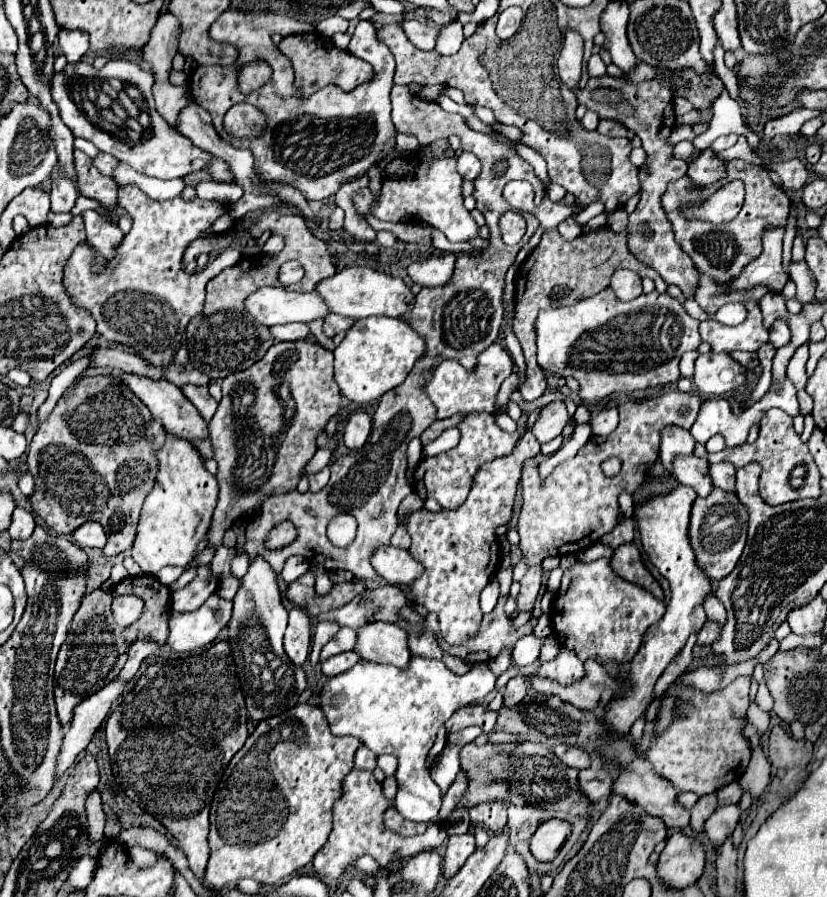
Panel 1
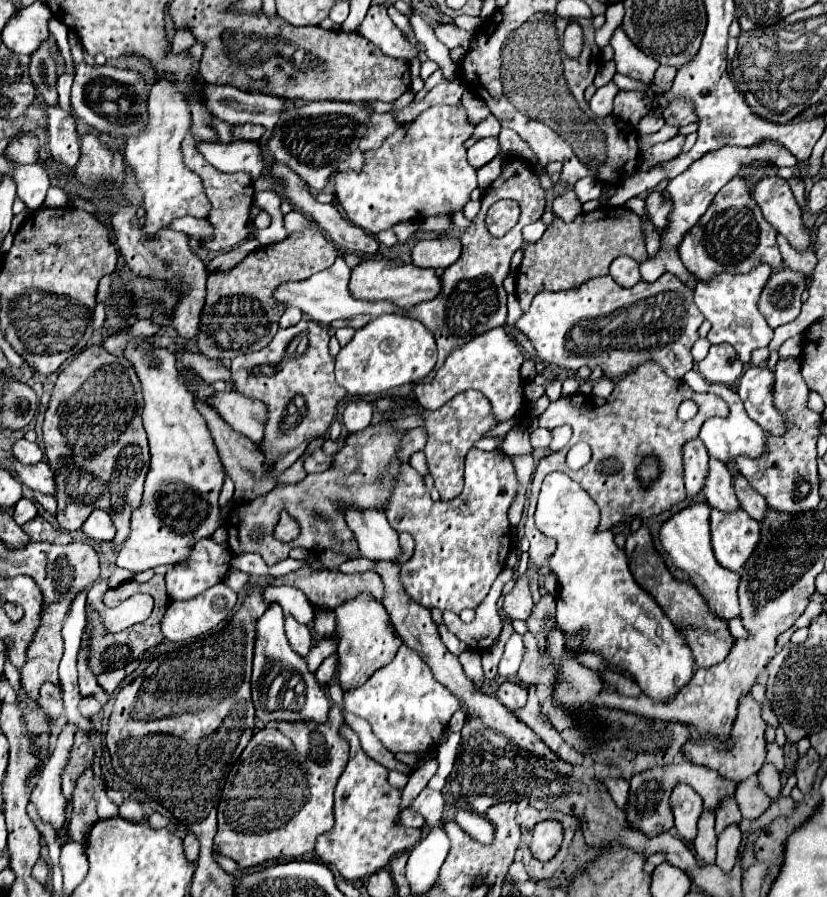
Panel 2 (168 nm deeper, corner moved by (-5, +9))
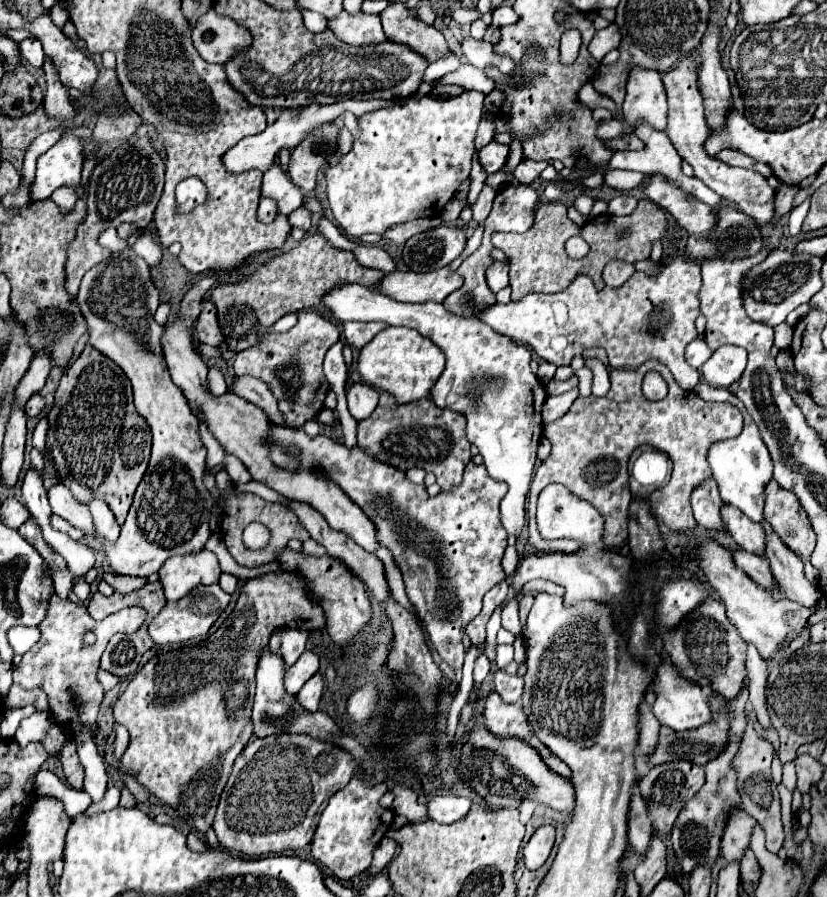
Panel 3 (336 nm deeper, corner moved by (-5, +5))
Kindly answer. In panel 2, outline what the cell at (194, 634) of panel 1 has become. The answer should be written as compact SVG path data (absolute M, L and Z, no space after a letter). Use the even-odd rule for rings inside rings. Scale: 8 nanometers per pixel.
M223 582L211 586L209 590L205 590L197 598L183 600L183 602L171 602L171 606L167 608L167 612L161 620L163 636L171 642L185 642L185 640L197 638L197 636L205 634L207 630L215 628L219 622L227 620L231 616L235 604L237 604L237 594L231 588L227 588Z

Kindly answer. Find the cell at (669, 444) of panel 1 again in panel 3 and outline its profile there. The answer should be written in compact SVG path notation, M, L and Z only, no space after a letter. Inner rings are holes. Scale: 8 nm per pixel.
M707 480L699 488L695 488L695 492L691 496L691 506L693 506L695 520L699 526L703 526L707 530L727 532L727 528L723 526L723 520L721 520L723 500L719 496L715 480Z

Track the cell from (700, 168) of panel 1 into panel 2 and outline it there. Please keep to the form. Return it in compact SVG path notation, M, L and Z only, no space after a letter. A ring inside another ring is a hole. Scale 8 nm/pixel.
M759 142L759 146L723 146L719 150L711 150L711 154L705 154L703 158L695 160L683 174L675 176L673 180L669 180L667 184L667 194L673 200L673 212L669 216L669 226L661 236L661 248L654 258L648 258L647 262L641 264L641 278L645 282L653 282L657 280L663 272L669 271L671 261L676 261L676 276L684 282L690 289L693 289L698 279L691 274L681 262L679 257L679 246L685 232L705 214L705 210L709 208L711 200L715 198L715 194L731 180L735 178L749 162L755 160L765 160L771 162L775 166L795 166L795 156L787 154L787 150L783 150L783 146L779 146L779 142Z

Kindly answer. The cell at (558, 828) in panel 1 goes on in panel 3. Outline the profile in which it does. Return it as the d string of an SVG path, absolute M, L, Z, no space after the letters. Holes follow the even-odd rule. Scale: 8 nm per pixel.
M541 826L535 830L531 840L525 844L525 866L529 870L537 870L545 864L545 860L551 854L551 848L555 844L555 828L553 826Z

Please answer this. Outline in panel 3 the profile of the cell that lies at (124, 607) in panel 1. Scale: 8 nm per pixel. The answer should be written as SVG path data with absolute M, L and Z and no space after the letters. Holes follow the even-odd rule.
M53 594L49 604L49 614L45 622L39 626L41 640L35 644L21 660L21 664L13 666L13 682L23 688L43 688L49 696L49 712L53 720L67 730L67 734L77 734L81 728L89 726L91 734L97 734L97 712L103 700L103 688L95 678L99 668L101 654L109 642L109 638L117 632L133 634L145 620L143 608L125 608L101 622L93 620L85 606L75 606L69 600L61 600ZM93 632L95 642L85 646L83 634Z

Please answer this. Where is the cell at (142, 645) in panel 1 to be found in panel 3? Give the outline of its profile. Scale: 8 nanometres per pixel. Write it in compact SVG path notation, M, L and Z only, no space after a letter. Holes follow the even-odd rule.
M97 670L97 680L101 682L101 686L105 688L105 690L111 690L113 686L117 686L119 682L121 682L121 678L117 678L117 676L111 676L109 672L105 672L105 670Z

